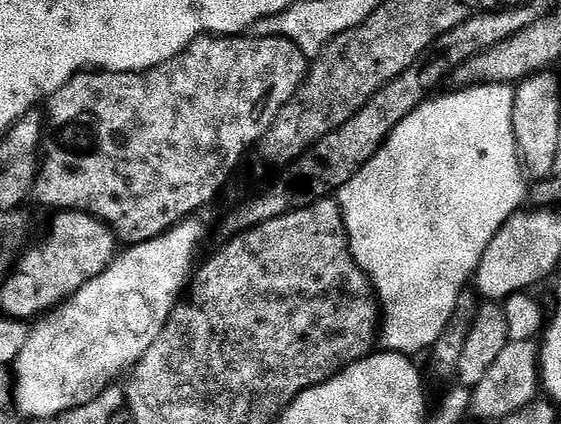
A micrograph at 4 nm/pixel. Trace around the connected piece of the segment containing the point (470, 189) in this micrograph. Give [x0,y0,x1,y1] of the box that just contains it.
[338,84,526,356]

